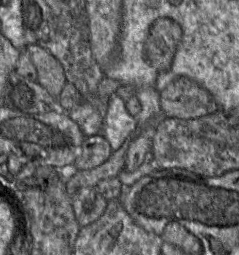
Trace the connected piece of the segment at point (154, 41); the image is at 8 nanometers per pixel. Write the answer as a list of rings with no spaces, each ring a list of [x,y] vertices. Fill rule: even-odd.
[[[158,18],[151,25],[145,42],[146,61],[158,72],[168,71],[181,38],[182,28],[175,20]]]

